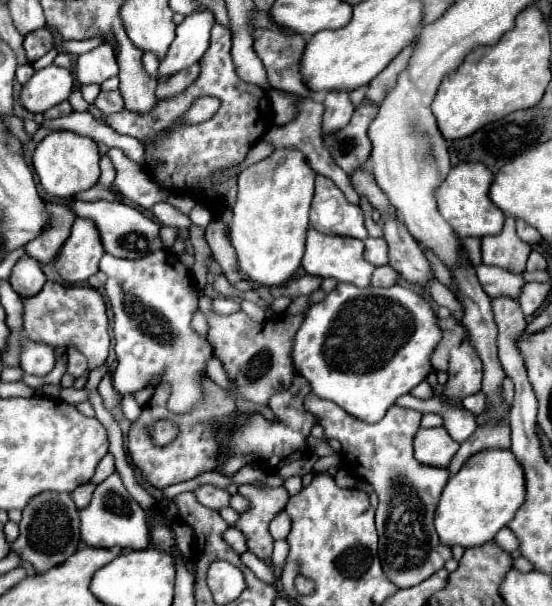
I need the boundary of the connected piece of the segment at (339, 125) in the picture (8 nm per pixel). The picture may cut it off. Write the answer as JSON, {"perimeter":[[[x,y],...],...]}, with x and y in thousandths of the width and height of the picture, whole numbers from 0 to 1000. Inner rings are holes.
{"perimeter":[[[594,152],[587,165],[591,185],[583,198],[583,221],[591,218],[616,218],[638,195],[641,175],[634,172],[630,152]]]}

